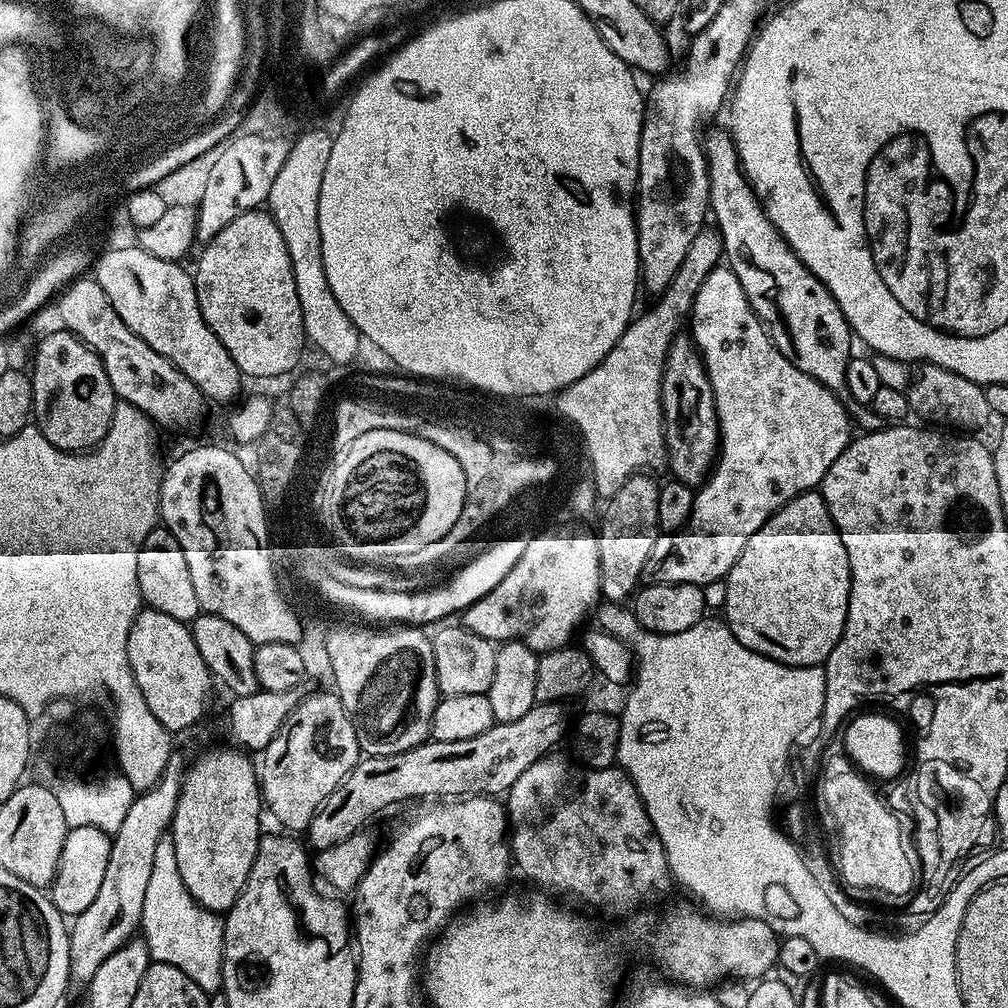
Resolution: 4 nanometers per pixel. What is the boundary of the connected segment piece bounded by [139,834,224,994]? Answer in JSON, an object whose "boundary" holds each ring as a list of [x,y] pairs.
{"boundary":[[[166,834],[158,842],[150,883],[146,886],[146,902],[142,902],[142,918],[139,931],[148,955],[155,963],[178,966],[186,978],[198,982],[209,994],[221,991],[222,962],[224,961],[224,922],[217,913],[206,910],[186,890],[182,874],[178,874],[178,858],[171,835]]]}

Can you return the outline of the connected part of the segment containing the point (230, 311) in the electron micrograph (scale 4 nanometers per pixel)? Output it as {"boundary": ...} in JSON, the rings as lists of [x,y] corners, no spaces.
{"boundary":[[[257,210],[238,214],[201,248],[194,279],[206,326],[214,330],[245,377],[286,375],[299,362],[306,337],[290,254],[286,254],[282,230],[278,230],[272,213]]]}

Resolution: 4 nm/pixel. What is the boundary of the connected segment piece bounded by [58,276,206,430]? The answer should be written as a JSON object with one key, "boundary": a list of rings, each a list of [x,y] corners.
{"boundary":[[[82,276],[66,286],[59,300],[61,325],[100,355],[117,399],[142,410],[161,429],[180,430],[197,426],[206,407],[198,386],[194,386],[186,374],[182,374],[169,359],[163,358],[162,354],[158,354],[126,326],[100,283],[93,277]]]}

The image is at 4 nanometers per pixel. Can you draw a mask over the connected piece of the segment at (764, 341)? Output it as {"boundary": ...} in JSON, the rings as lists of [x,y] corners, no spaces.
{"boundary":[[[718,266],[714,270],[710,270],[710,274],[706,274],[706,280],[702,282],[702,286],[698,286],[698,294],[692,303],[690,324],[691,320],[692,343],[700,354],[700,361],[704,364],[708,385],[712,388],[712,401],[716,407],[718,455],[715,457],[708,479],[695,489],[696,497],[687,525],[679,532],[665,532],[656,537],[654,550],[650,550],[650,558],[646,558],[646,566],[640,575],[644,584],[699,584],[703,586],[715,580],[724,580],[736,559],[742,554],[746,542],[750,542],[750,534],[754,534],[775,512],[784,504],[790,503],[796,496],[800,496],[803,492],[819,489],[823,485],[824,475],[830,470],[830,466],[834,466],[838,457],[848,449],[854,436],[854,431],[852,432],[854,424],[849,417],[845,401],[840,401],[843,399],[826,386],[822,386],[822,382],[810,378],[810,374],[802,374],[802,370],[798,370],[798,366],[794,366],[794,362],[790,362],[790,358],[786,358],[786,354],[782,354],[782,350],[778,350],[778,346],[774,346],[774,342],[770,342],[762,322],[754,314],[754,310],[746,298],[746,290],[742,290],[742,282],[738,282],[738,278],[732,273],[731,268]]]}

